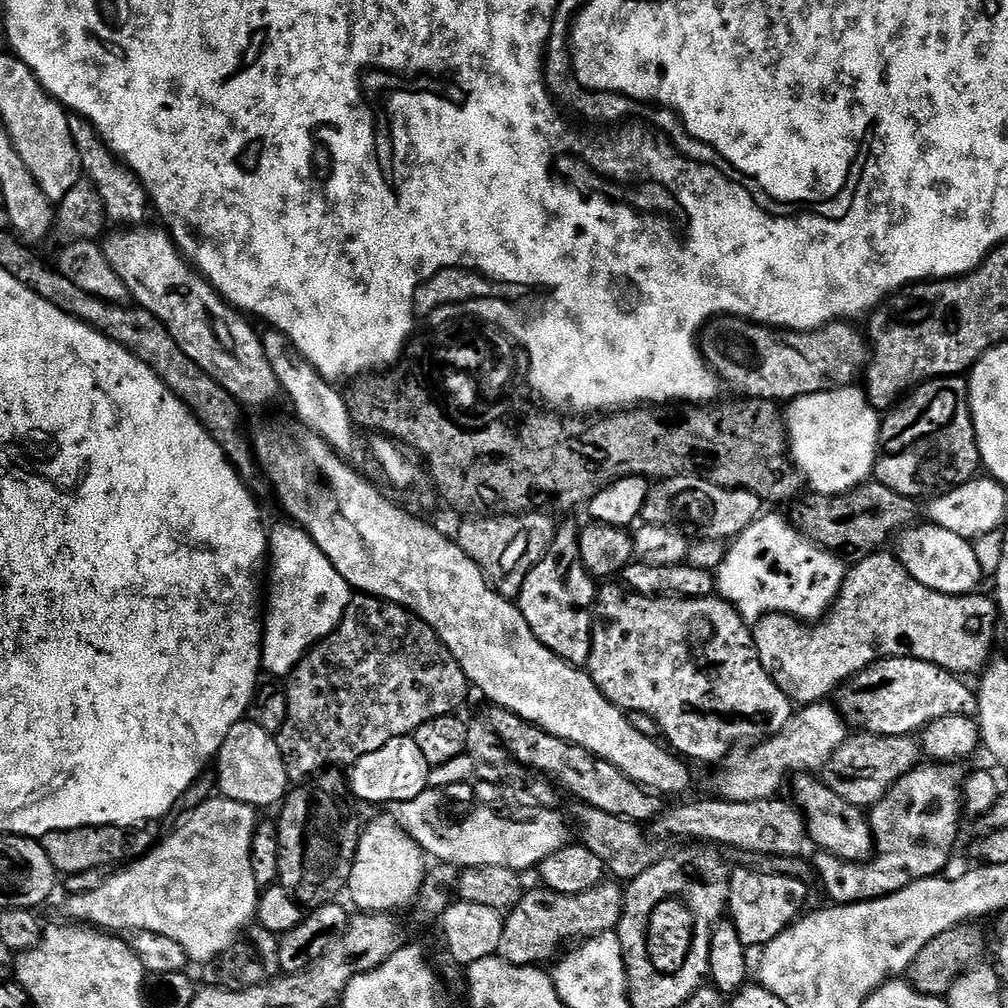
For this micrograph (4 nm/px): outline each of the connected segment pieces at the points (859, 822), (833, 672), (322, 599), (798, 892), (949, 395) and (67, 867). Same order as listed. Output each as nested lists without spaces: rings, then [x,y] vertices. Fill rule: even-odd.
[[[800,774],[795,777],[795,803],[808,821],[808,831],[813,845],[828,848],[827,855],[837,860],[847,860],[850,864],[867,862],[872,859],[876,847],[876,838],[872,834],[872,821],[865,809],[859,804],[843,800],[827,783],[824,784],[812,774]]]
[[[881,550],[874,556],[865,556],[859,562],[853,563],[850,571],[847,573],[844,581],[844,589],[840,594],[840,599],[836,602],[830,615],[823,622],[817,623],[815,626],[809,626],[807,623],[801,622],[794,616],[784,616],[781,612],[773,612],[770,616],[765,616],[763,620],[755,625],[754,635],[756,637],[756,649],[760,652],[760,661],[762,666],[771,672],[772,681],[779,684],[781,690],[788,695],[789,700],[797,705],[805,706],[809,704],[819,704],[829,699],[845,682],[857,676],[859,672],[865,672],[872,664],[877,664],[879,660],[886,660],[889,656],[909,656],[910,659],[920,659],[922,662],[936,663],[940,667],[944,667],[946,671],[957,674],[965,674],[964,672],[983,673],[988,668],[990,661],[993,659],[992,647],[996,644],[996,620],[998,621],[997,601],[991,596],[980,596],[981,594],[973,594],[971,596],[947,596],[941,592],[933,592],[932,589],[922,586],[922,582],[918,582],[908,572],[904,566],[903,559],[894,557],[888,553],[888,550]]]
[[[287,523],[273,527],[268,541],[272,589],[266,592],[262,661],[265,673],[273,672],[281,678],[291,676],[300,660],[335,631],[354,600],[354,589],[312,537],[299,524]]]
[[[746,868],[732,872],[729,911],[739,938],[747,948],[762,948],[773,941],[802,913],[808,900],[809,885],[792,876],[778,875],[771,870],[758,872]]]
[[[949,376],[921,384],[887,413],[882,440],[878,476],[898,494],[933,498],[976,479],[982,468],[982,444],[976,438],[976,423],[972,421],[969,381]]]
[[[90,826],[89,828],[75,828],[74,830],[58,830],[57,832],[51,832],[50,834],[46,834],[44,837],[42,837],[42,843],[44,849],[46,850],[46,854],[50,858],[52,865],[55,866],[57,873],[64,874],[64,872],[69,872],[70,875],[76,876],[79,874],[79,872],[92,872],[95,870],[95,868],[106,867],[107,864],[116,864],[112,866],[124,866],[133,860],[140,859],[140,857],[152,851],[152,849],[155,848],[158,843],[158,836],[155,836],[150,829],[151,827],[148,826],[129,826],[127,828],[123,828],[122,826]]]

